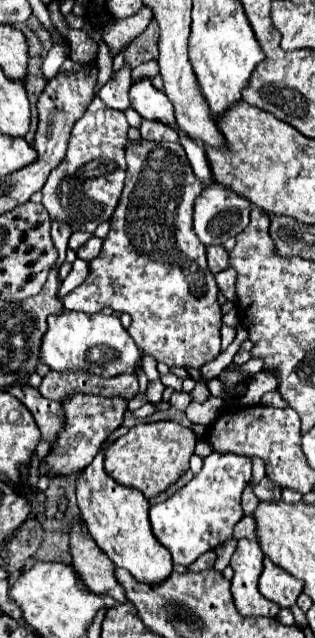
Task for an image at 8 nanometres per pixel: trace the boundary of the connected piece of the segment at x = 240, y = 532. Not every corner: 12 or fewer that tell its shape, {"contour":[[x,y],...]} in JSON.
{"contour":[[252,514],[236,526],[234,538],[258,540],[258,528]]}

